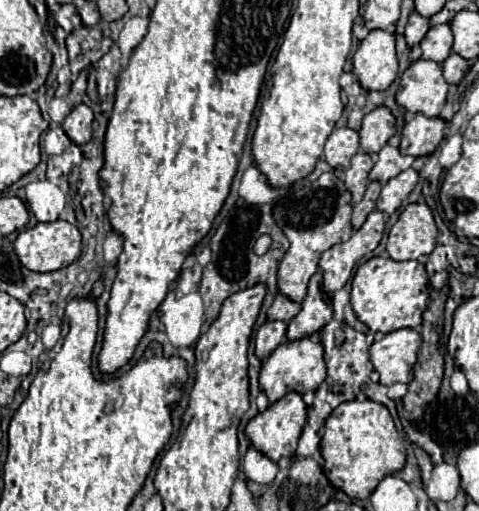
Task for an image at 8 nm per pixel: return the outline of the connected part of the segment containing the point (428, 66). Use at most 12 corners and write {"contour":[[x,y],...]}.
{"contour":[[417,60],[395,100],[411,114],[439,116],[449,84],[441,66]]}

